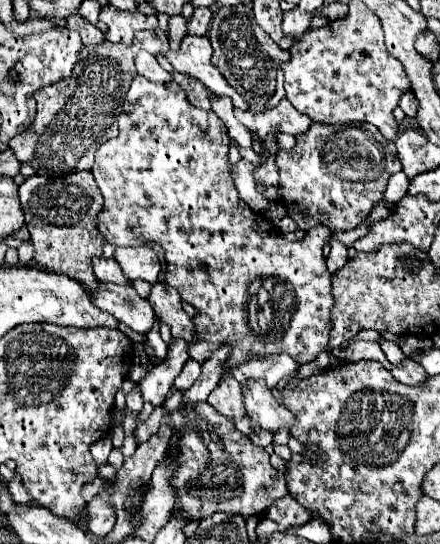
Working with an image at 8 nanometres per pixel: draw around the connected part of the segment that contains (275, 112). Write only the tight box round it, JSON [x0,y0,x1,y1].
[235,98,311,140]

